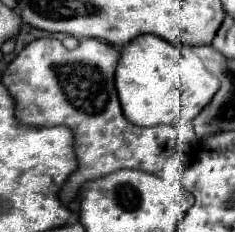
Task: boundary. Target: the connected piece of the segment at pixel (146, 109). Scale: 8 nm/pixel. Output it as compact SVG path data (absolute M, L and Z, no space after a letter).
M141 34L121 48L121 58L115 70L115 88L121 100L125 118L137 126L157 126L191 122L219 90L219 80L209 74L193 52L157 38Z

